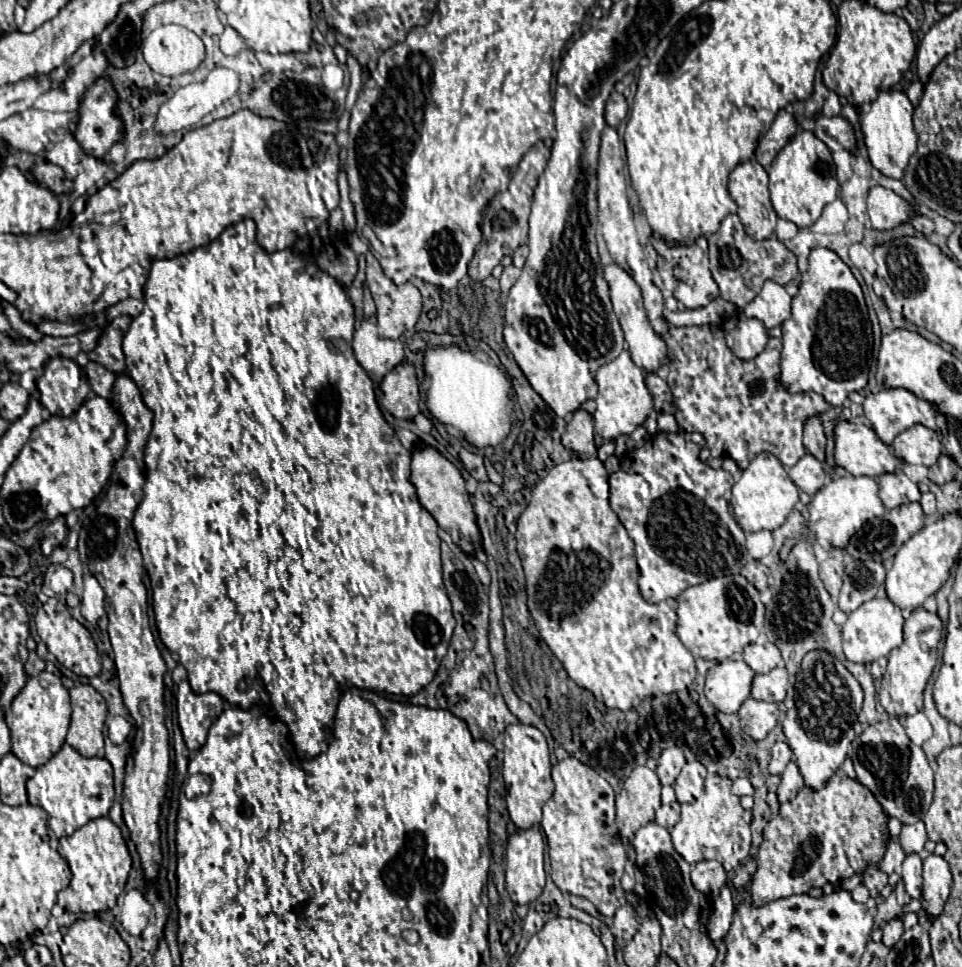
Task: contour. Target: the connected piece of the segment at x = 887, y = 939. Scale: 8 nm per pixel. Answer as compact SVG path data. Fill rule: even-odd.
M899 918L885 924L885 928L883 928L883 944L887 948L893 948L899 942L901 936L903 936L903 922Z

